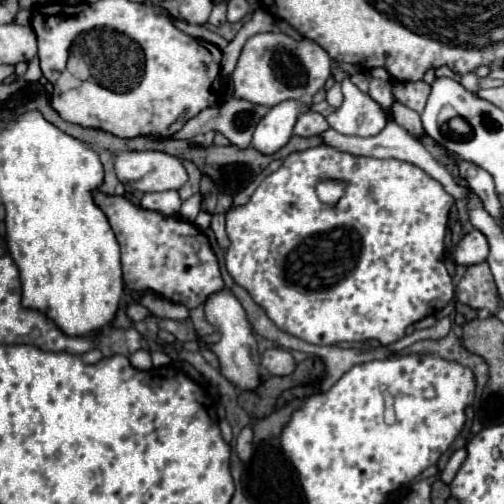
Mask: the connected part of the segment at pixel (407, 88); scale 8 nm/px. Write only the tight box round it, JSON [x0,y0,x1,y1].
[392,81,430,113]

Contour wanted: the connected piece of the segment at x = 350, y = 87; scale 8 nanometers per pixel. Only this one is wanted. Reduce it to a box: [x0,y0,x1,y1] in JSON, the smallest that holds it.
[326,77,386,135]

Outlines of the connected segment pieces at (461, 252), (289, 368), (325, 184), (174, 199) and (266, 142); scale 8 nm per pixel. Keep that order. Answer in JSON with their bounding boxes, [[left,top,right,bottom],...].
[[452,229,490,265],[262,349,296,375],[316,181,342,203],[140,191,180,215],[252,99,298,155]]

